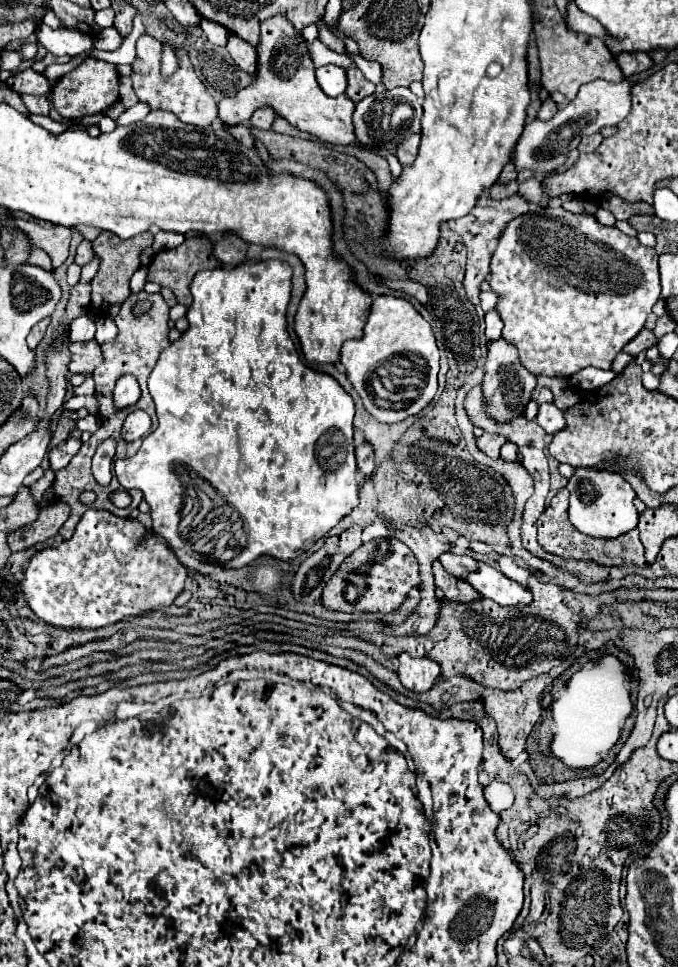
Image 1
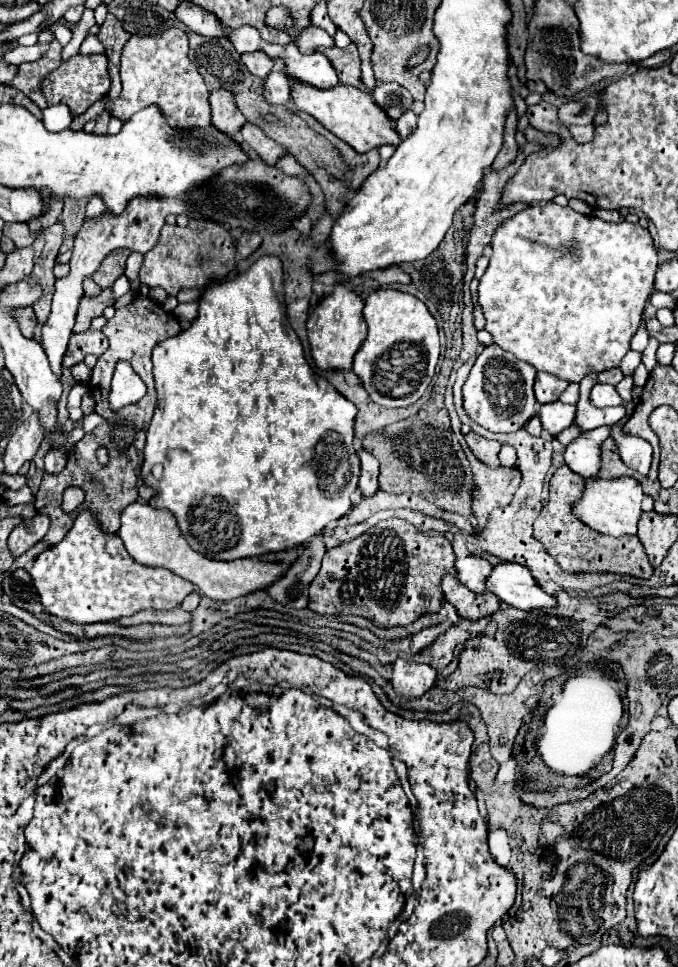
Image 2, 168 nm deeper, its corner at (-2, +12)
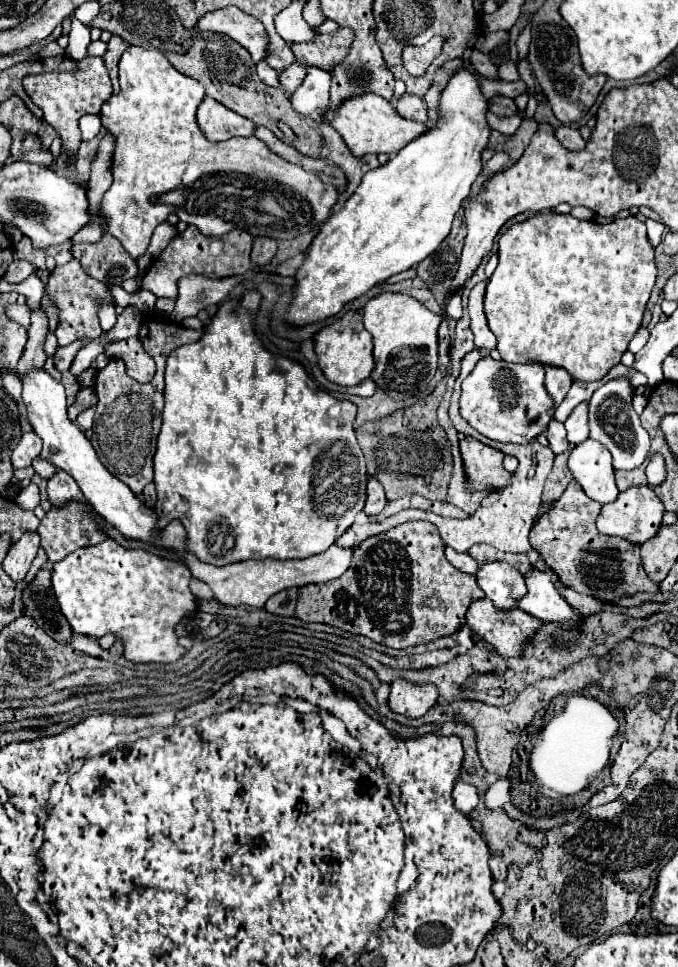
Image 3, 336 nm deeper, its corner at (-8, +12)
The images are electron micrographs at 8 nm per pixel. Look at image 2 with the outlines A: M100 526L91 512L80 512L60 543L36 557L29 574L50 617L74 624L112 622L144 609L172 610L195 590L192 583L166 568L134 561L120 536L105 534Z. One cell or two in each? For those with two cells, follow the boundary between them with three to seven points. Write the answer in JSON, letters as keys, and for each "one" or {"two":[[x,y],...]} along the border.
{"A":"one"}

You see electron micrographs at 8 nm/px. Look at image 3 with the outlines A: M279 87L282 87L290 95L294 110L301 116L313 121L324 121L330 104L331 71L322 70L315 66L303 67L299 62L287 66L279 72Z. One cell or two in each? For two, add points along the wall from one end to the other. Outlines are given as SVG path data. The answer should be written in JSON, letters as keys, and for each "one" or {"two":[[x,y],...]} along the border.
{"A":{"two":[[305,67],[305,75],[291,95]]}}

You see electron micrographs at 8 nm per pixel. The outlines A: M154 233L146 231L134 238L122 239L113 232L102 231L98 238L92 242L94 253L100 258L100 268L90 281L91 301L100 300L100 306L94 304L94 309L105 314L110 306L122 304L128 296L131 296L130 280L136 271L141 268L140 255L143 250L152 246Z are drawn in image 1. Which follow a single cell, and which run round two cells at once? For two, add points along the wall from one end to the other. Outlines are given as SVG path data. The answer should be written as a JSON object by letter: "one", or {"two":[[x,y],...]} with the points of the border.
{"A":"one"}

